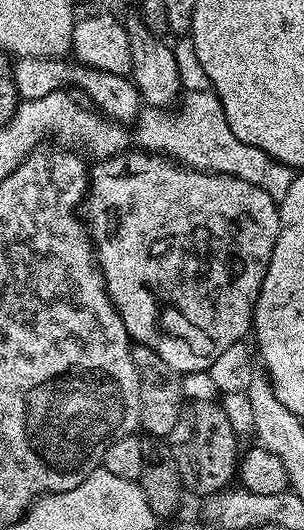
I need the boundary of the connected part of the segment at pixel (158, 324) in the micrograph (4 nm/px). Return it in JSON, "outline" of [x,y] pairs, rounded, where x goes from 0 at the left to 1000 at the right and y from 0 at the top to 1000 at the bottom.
{"outline":[[[490,283],[447,285],[424,287],[414,294],[372,294],[362,302],[332,302],[319,311],[303,311],[293,360],[273,379],[273,415],[286,425],[286,443],[306,462],[319,502],[332,509],[332,526],[345,530],[345,545],[359,549],[372,579],[405,600],[405,615],[424,625],[428,636],[447,647],[510,660],[510,668],[523,668],[523,675],[536,675],[536,683],[549,683],[549,691],[563,691],[589,706],[674,706],[753,653],[803,643],[822,632],[839,570],[852,562],[852,547],[865,540],[865,525],[878,517],[878,502],[891,494],[891,479],[905,472],[924,432],[918,385],[891,374],[891,366],[826,343],[799,343],[799,336],[730,325],[658,325],[559,302],[539,291],[507,291]]]}

